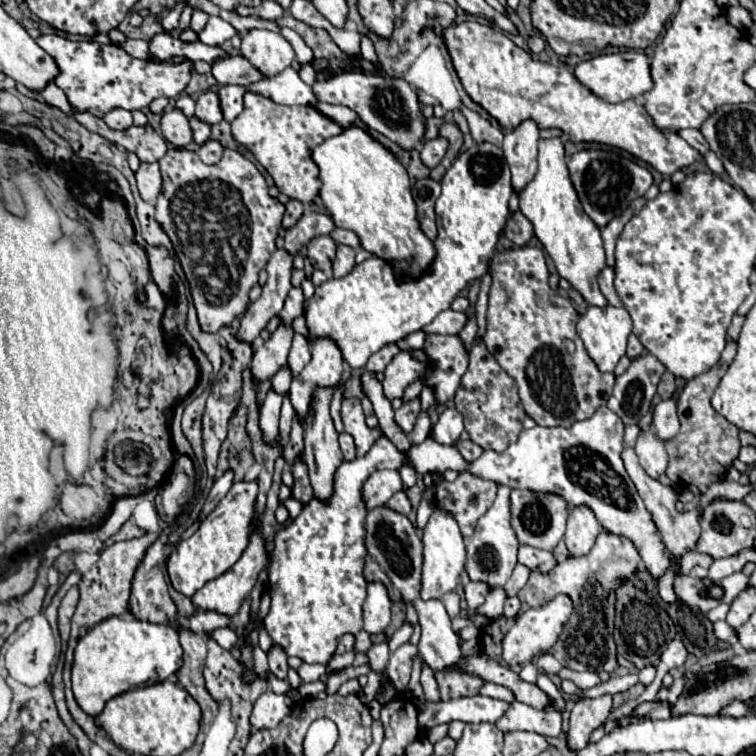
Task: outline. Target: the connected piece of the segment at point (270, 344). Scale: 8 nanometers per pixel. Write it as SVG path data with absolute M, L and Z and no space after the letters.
M280 322L276 332L272 332L272 336L264 342L264 346L254 350L252 374L258 382L272 378L274 372L278 372L278 368L288 362L292 336L294 336L292 326L286 322Z

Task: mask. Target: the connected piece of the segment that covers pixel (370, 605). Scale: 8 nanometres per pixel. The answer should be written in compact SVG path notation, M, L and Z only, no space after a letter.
M382 582L368 584L368 596L364 600L364 630L368 634L380 634L390 624L392 600Z

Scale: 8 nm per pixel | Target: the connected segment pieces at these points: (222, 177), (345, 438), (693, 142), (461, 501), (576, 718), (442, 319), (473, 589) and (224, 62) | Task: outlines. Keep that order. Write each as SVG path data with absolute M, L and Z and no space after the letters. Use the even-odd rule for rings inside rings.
M172 146L172 148L166 152L166 156L160 158L160 170L162 170L162 180L164 180L164 184L162 184L162 192L160 192L158 200L156 200L156 220L164 226L166 234L170 236L170 240L172 240L172 244L174 244L174 252L176 252L176 256L178 256L182 268L184 268L184 274L186 274L186 278L188 278L188 282L190 282L190 292L192 292L192 296L194 296L194 306L196 306L196 310L198 310L198 320L200 320L200 324L202 324L202 330L204 330L204 332L218 332L222 326L230 324L238 314L244 314L244 312L246 312L246 308L248 308L248 304L250 304L248 292L250 292L250 288L258 282L260 270L266 266L268 258L272 256L272 252L274 252L274 248L276 248L276 236L278 236L278 228L280 228L280 224L282 224L284 204L278 202L278 198L272 198L272 196L268 194L268 186L266 186L264 176L260 174L260 170L258 170L246 156L242 156L238 150L232 150L232 148L224 148L222 160L220 160L218 164L208 166L208 164L204 164L204 162L200 160L200 156L198 156L194 150Z
M342 432L342 434L338 436L338 442L340 442L340 448L342 448L342 454L344 454L344 458L346 458L346 460L352 460L352 458L356 456L356 452L354 452L354 440L352 440L352 436L350 436L350 434L346 434L346 432Z
M682 128L682 130L678 130L678 134L680 134L690 146L694 146L700 154L704 154L704 152L708 150L708 144L706 144L704 136L700 134L700 130L696 130L696 128Z
M460 472L454 482L440 482L436 490L436 506L454 514L460 524L462 536L472 536L478 518L492 506L496 500L498 484L490 480L482 480L470 472ZM476 496L476 502L470 498Z
M604 694L600 698L578 700L570 712L568 726L568 746L572 750L584 748L588 744L588 736L594 728L602 726L612 712L612 696Z
M444 310L440 312L428 326L422 330L426 334L458 334L468 322L468 316L464 312L454 312L454 310Z
M474 580L466 582L466 584L464 584L464 594L466 594L468 608L470 608L470 610L476 610L478 606L482 606L484 600L486 600L486 596L490 594L490 590L492 590L492 588L490 588L486 582L474 582Z
M228 56L212 64L212 74L218 84L240 84L250 86L264 78L264 74L254 68L244 56Z

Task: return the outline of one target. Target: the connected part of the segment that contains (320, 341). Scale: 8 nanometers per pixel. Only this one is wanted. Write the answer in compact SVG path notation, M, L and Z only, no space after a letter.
M320 336L312 342L312 360L310 364L292 380L290 400L300 418L306 416L312 390L316 386L334 386L338 384L344 372L344 358L336 342L328 336Z

